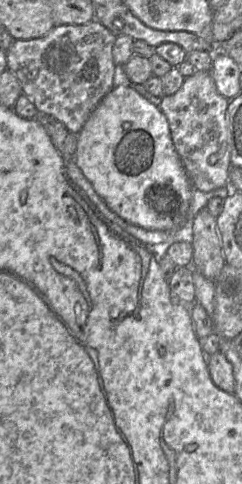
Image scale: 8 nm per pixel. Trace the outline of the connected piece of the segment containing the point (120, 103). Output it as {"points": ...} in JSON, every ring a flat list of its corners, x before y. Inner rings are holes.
{"points":[[116,86,102,99,78,133,74,161,96,192,118,214,117,223,112,224,121,230,124,222,165,232,184,227,192,197,191,182,174,147,165,114,135,89]]}

